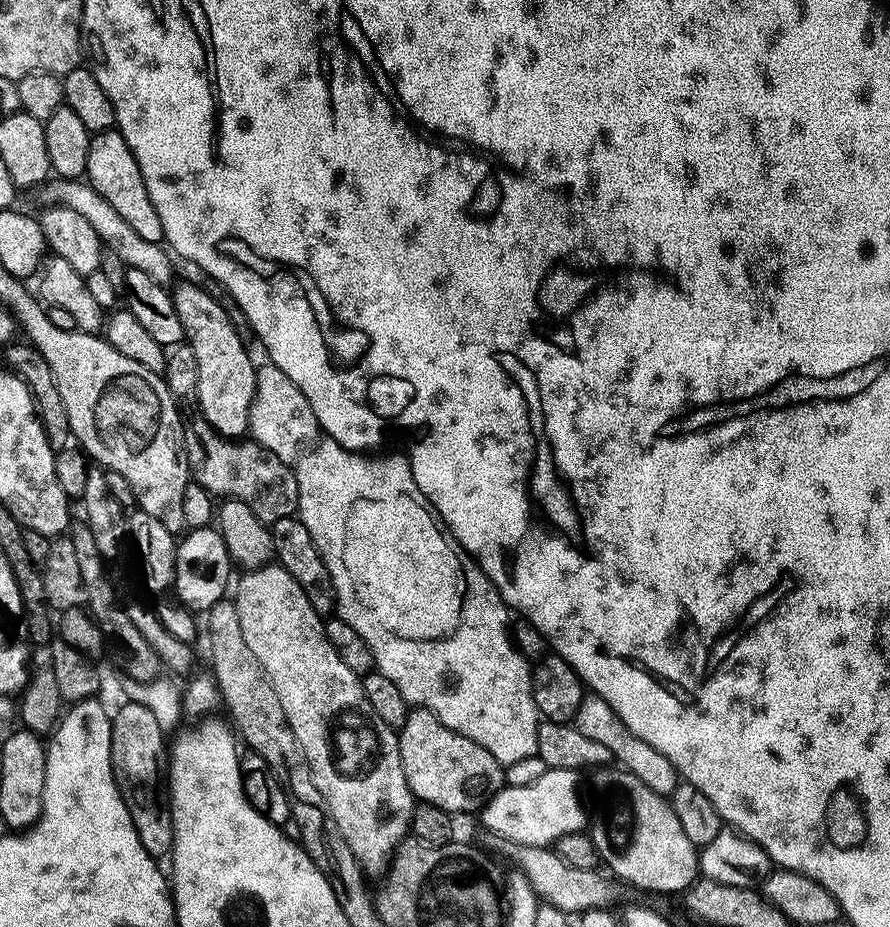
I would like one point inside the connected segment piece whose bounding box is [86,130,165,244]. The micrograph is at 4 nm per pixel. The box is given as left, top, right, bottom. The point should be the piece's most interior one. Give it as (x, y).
(114, 173)

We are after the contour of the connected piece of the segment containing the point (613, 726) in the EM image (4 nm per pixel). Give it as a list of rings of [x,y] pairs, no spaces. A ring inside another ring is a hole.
[[[595,694],[585,695],[582,706],[578,706],[574,727],[582,733],[583,737],[590,738],[591,741],[598,742],[605,749],[610,750],[613,761],[617,765],[620,763],[627,775],[638,778],[642,786],[654,790],[654,794],[670,798],[682,782],[680,771],[672,765],[670,758],[658,754],[654,746],[642,742],[642,738],[638,738],[638,734],[634,734],[634,730],[630,730],[630,726],[626,726],[626,722],[622,722],[618,714],[614,714],[614,706],[610,706],[610,702],[606,702],[602,697]]]

